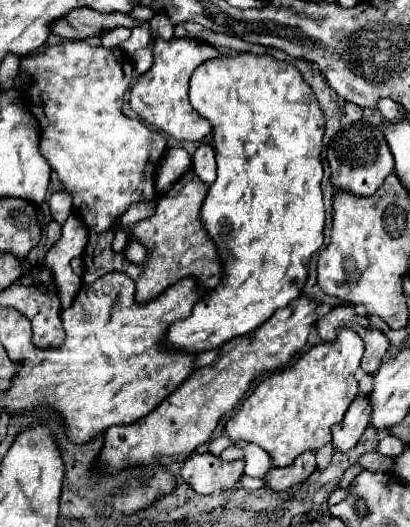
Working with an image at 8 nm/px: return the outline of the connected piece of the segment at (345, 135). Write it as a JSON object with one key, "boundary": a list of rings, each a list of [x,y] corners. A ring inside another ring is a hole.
{"boundary":[[[351,123],[337,131],[327,149],[327,161],[331,167],[331,185],[335,191],[347,191],[357,197],[373,195],[385,181],[385,177],[393,171],[393,157],[385,135],[379,127],[367,123]],[[383,145],[383,147],[369,147]]]}

